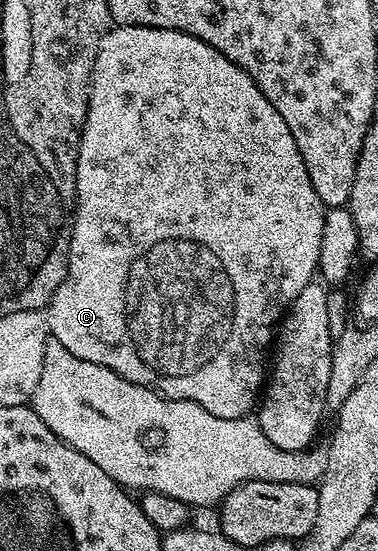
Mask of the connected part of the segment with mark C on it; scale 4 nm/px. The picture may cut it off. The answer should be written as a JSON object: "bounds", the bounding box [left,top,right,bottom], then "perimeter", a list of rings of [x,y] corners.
{"bounds":[47,24,326,418],"perimeter":[[[138,24],[110,27],[99,42],[93,84],[89,87],[89,109],[77,155],[77,209],[73,212],[69,273],[47,305],[49,335],[67,346],[75,358],[107,366],[127,382],[152,388],[169,400],[190,400],[203,406],[207,414],[215,414],[215,418],[248,417],[258,407],[267,380],[267,357],[275,329],[299,290],[318,271],[326,211],[319,194],[315,194],[315,186],[311,186],[303,154],[299,154],[287,122],[240,66],[186,32]]]}

